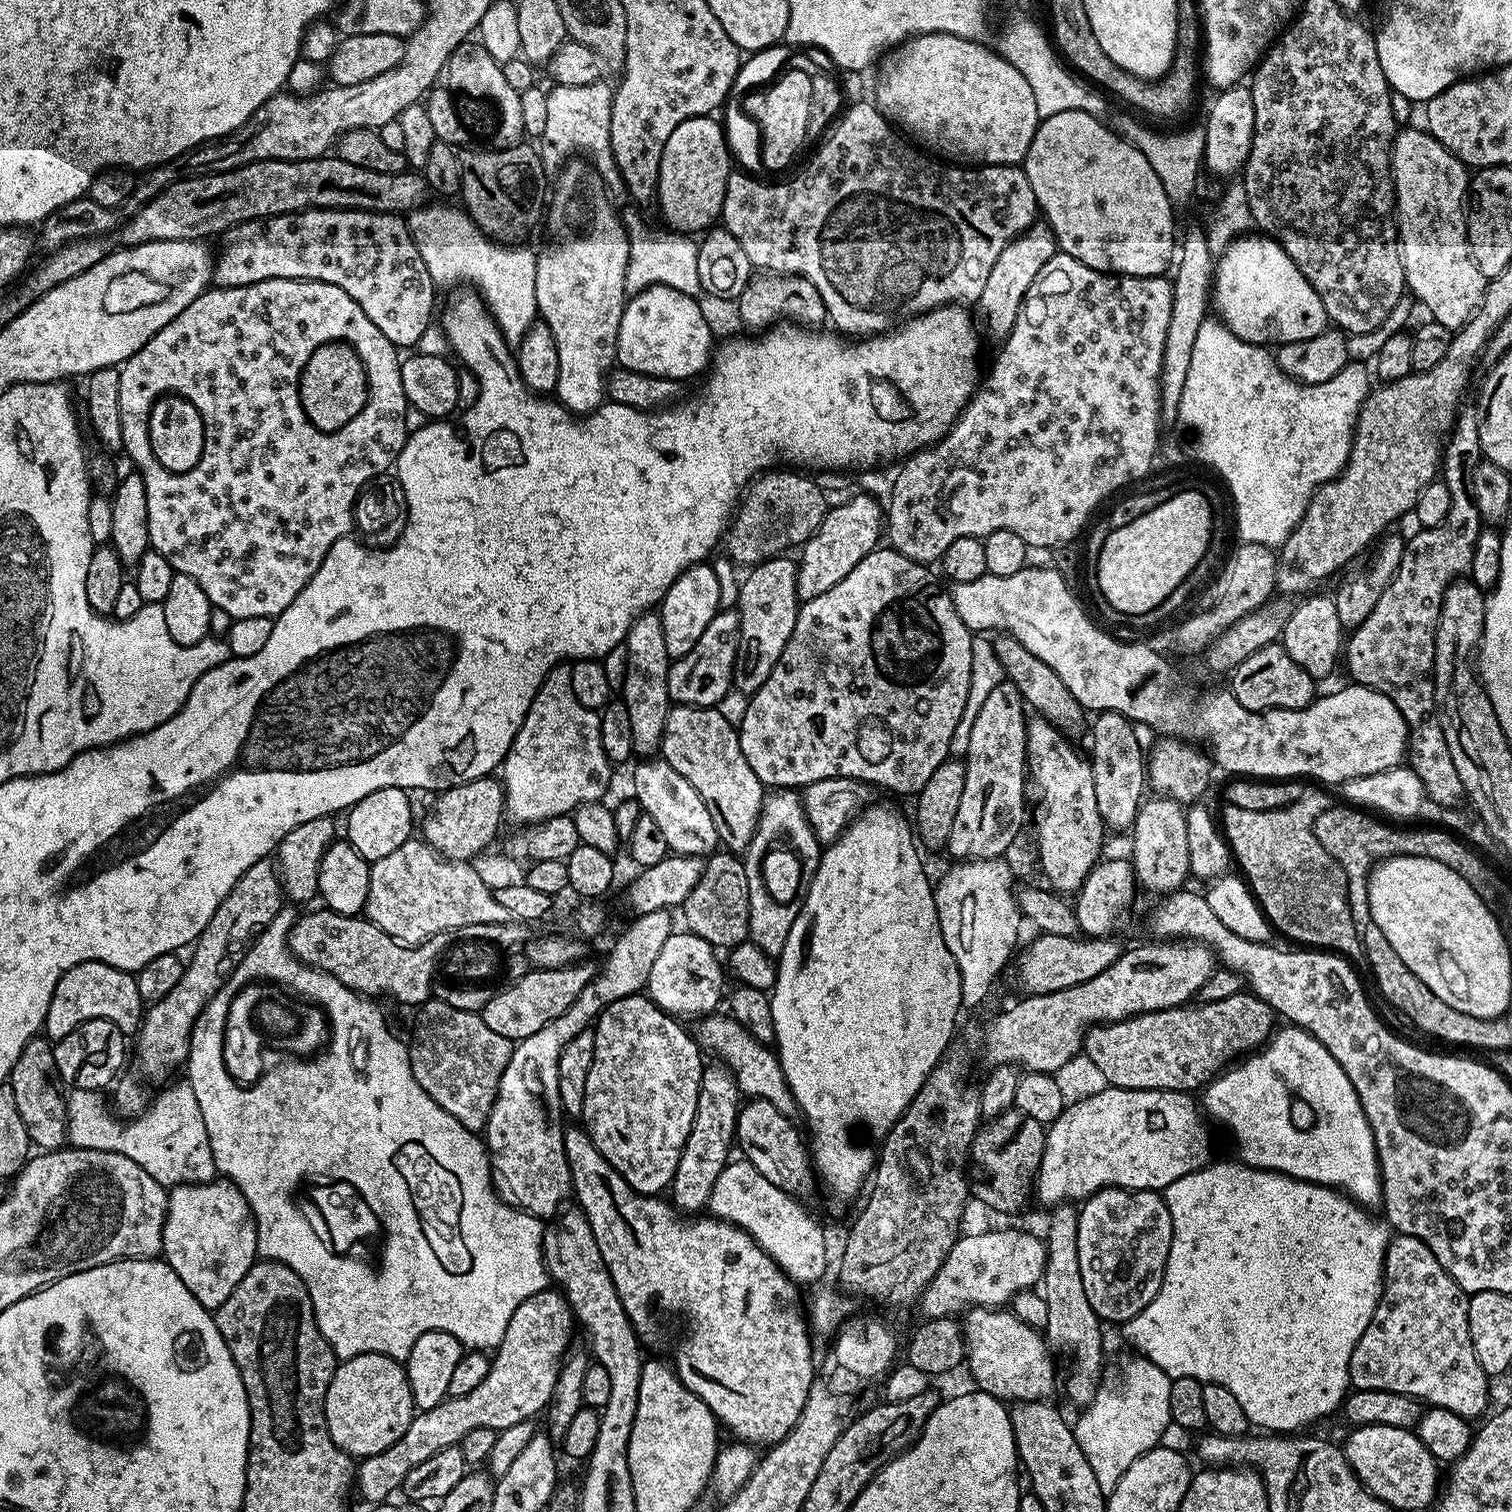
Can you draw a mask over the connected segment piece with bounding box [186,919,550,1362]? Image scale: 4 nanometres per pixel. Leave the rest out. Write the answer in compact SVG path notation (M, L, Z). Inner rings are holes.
M283 920L272 923L256 939L254 947L242 958L240 967L232 972L231 987L244 988L251 980L256 980L252 984L252 1008L247 1008L244 1002L234 1002L234 1010L228 1010L229 997L226 998L227 995L224 994L215 996L205 1006L204 1013L200 1015L192 1031L186 1061L186 1079L198 1098L199 1109L205 1114L203 1121L206 1122L206 1131L210 1136L217 1173L236 1184L238 1190L242 1190L256 1219L257 1253L263 1259L276 1259L290 1266L290 1270L294 1270L294 1274L302 1278L310 1294L312 1309L316 1311L318 1330L328 1340L337 1361L349 1360L358 1354L386 1354L404 1362L407 1361L410 1350L414 1350L414 1342L418 1342L418 1338L422 1338L422 1334L427 1332L454 1334L468 1350L494 1350L502 1342L502 1334L506 1334L506 1326L510 1326L514 1310L518 1310L518 1306L522 1306L526 1298L549 1287L550 1277L542 1250L545 1225L523 1208L513 1206L507 1199L500 1200L499 1194L492 1189L494 1173L485 1141L477 1133L462 1126L462 1122L458 1122L454 1114L446 1114L446 1110L442 1110L442 1106L438 1106L438 1102L434 1102L434 1098L430 1098L430 1094L426 1094L426 1090L418 1086L410 1066L407 1043L403 1039L400 1041L388 1029L383 1014L372 1005L375 1003L369 997L342 986L342 982L338 982L338 978L334 978L329 972L311 968L294 955L290 943L293 921ZM228 1024L228 1036L220 1036L220 1031ZM324 1036L336 1036L336 1048L332 1048L324 1040ZM287 1058L290 1058L290 1068L284 1069ZM316 1168L320 1168L320 1172L332 1172L332 1188L318 1190L318 1196L314 1196L318 1198L314 1200L318 1202L318 1206L292 1208L292 1204L288 1204L292 1188L300 1184L300 1176L304 1176L304 1172L316 1172Z

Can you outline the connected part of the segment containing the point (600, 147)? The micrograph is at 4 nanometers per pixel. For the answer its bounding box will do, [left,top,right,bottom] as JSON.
[537,80,626,208]

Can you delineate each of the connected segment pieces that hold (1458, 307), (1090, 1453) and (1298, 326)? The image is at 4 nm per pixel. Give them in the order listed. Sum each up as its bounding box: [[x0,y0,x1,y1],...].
[[1392,127,1486,329],[1073,1356,1172,1496],[1210,234,1330,346]]

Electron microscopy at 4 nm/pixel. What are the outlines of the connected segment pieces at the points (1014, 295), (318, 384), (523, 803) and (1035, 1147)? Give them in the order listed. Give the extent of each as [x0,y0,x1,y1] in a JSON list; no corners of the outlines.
[[978,222,1058,342],[302,338,372,438],[502,666,613,826],[970,1110,1048,1212]]

